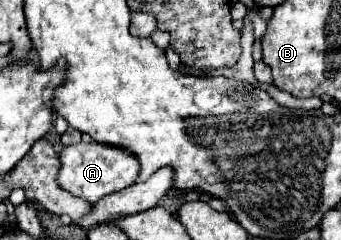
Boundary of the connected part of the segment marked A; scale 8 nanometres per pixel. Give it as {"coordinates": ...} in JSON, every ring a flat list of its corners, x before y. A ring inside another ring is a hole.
{"coordinates":[[97,141,65,145,59,153,59,159,61,159,59,185,65,191,69,191,75,197,81,197,89,203,97,203,101,197,133,185,139,177,139,161,131,151,127,151,123,147,103,145]]}

